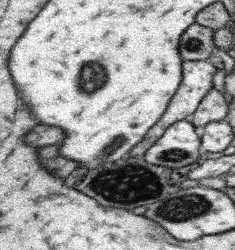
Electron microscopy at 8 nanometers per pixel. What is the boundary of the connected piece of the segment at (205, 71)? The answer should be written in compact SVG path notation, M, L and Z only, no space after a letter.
M207 60L185 61L181 68L182 79L180 85L170 98L166 111L156 124L150 126L150 130L142 136L142 140L130 148L127 152L130 158L143 156L144 152L162 136L162 132L170 124L190 118L200 105L204 94L210 88L213 88L212 78L217 69Z

